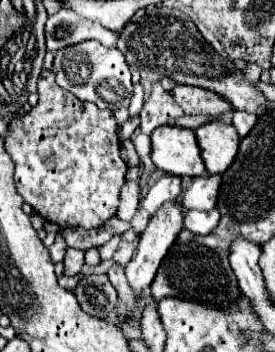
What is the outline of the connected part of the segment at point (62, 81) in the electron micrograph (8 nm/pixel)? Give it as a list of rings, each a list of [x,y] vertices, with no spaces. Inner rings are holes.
[[[81,41],[67,49],[55,53],[53,69],[57,75],[57,85],[71,91],[81,101],[91,101],[99,109],[127,109],[133,97],[131,71],[125,63],[123,53],[117,47],[105,47],[101,41]]]

